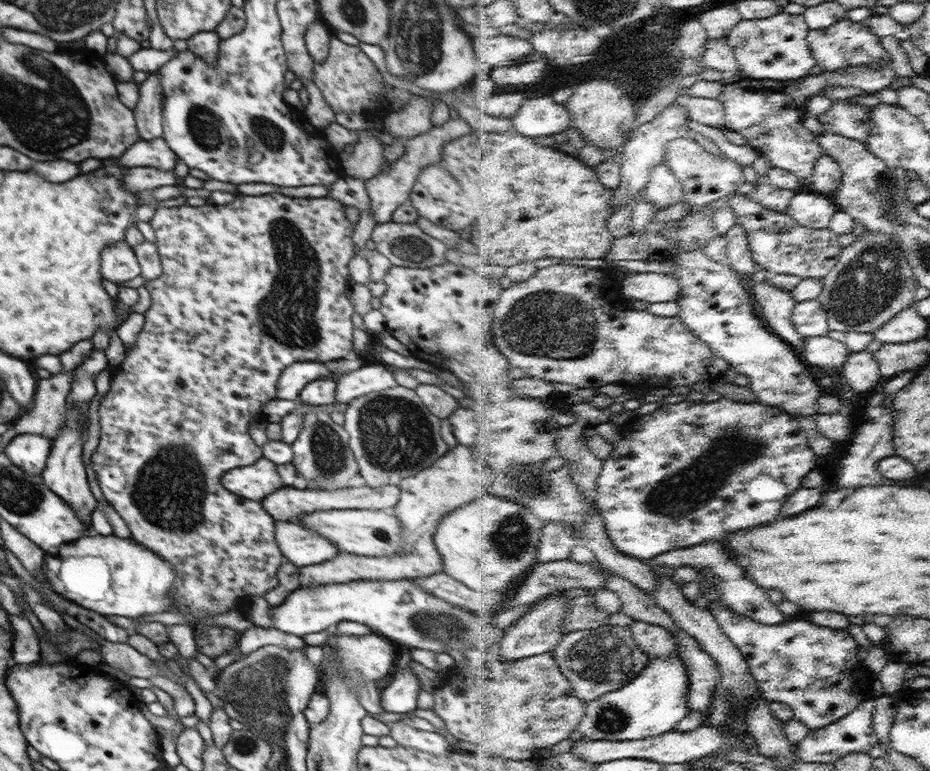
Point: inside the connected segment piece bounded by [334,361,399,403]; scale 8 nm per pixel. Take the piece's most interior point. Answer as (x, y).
(376, 377)

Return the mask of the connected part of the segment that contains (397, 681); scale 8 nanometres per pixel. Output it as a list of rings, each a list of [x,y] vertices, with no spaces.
[[[410,667],[393,670],[393,682],[380,693],[384,712],[410,712],[417,708],[418,694],[421,692],[420,680]]]

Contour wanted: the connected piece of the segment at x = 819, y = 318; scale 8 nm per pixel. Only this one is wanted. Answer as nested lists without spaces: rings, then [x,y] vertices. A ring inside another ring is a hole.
[[[822,299],[799,302],[795,310],[795,323],[804,336],[824,336],[830,334],[830,317]]]

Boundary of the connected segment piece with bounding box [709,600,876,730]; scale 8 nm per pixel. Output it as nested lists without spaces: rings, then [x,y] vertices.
[[[718,600],[709,608],[747,656],[764,697],[770,702],[788,704],[795,711],[795,718],[804,721],[811,730],[840,722],[874,697],[875,674],[860,660],[863,647],[847,629],[808,620],[764,624],[730,610]]]

